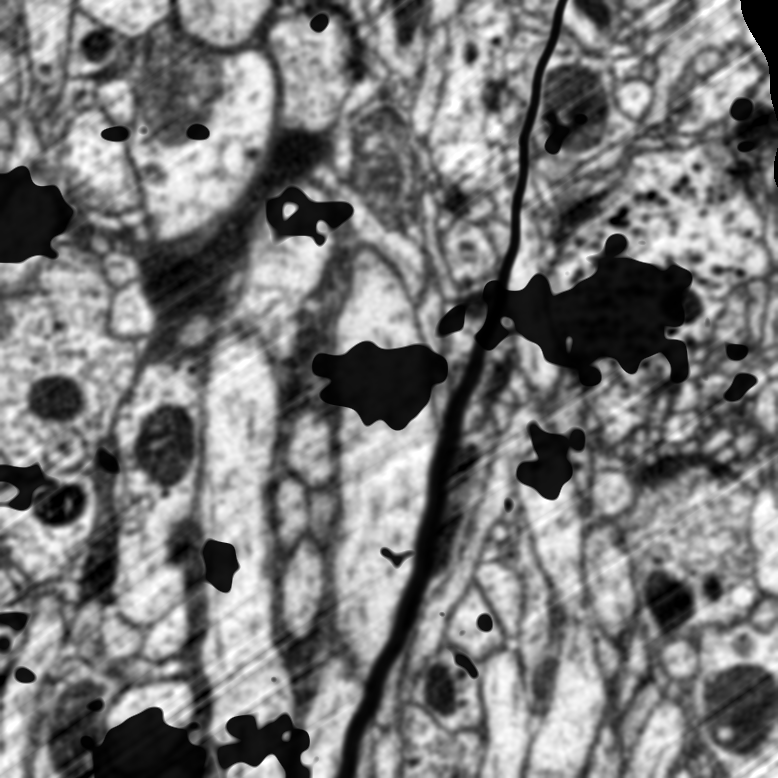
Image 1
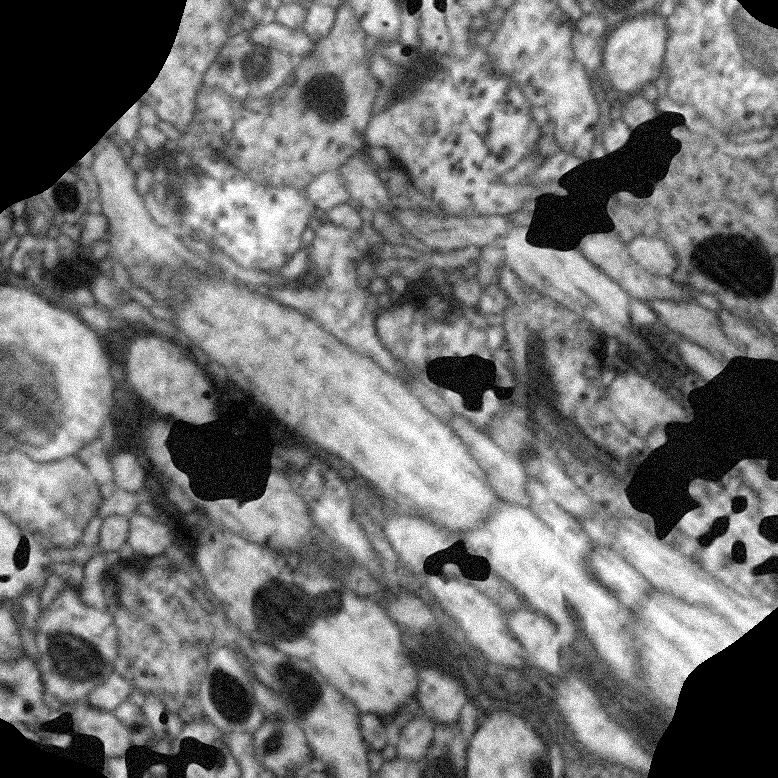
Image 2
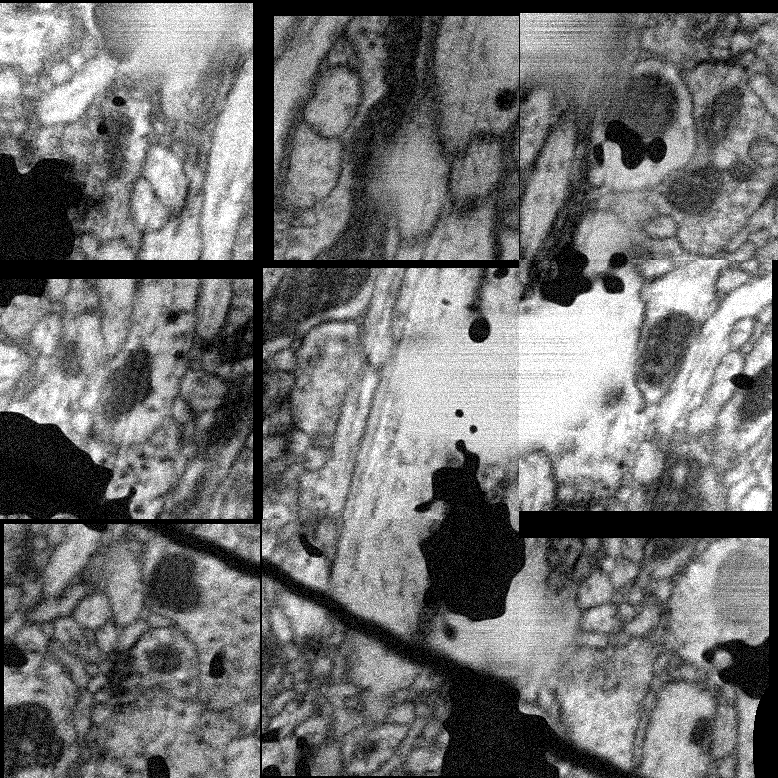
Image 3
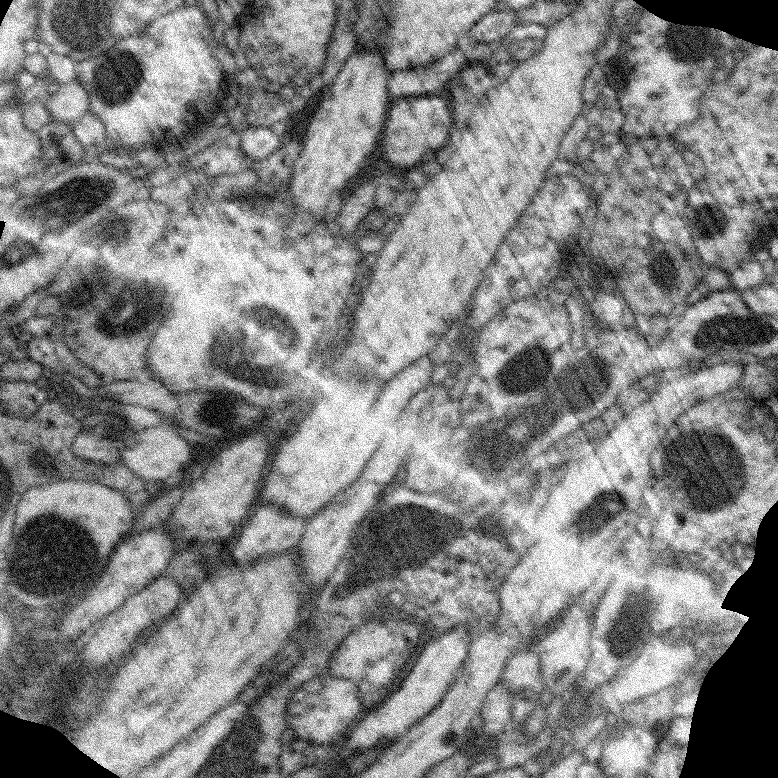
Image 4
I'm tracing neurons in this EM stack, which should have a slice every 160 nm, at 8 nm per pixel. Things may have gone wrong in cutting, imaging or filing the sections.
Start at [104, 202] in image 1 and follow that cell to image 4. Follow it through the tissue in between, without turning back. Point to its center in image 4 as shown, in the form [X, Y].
[284, 37]

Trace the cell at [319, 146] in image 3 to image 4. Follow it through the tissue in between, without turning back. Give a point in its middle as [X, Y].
[372, 656]

